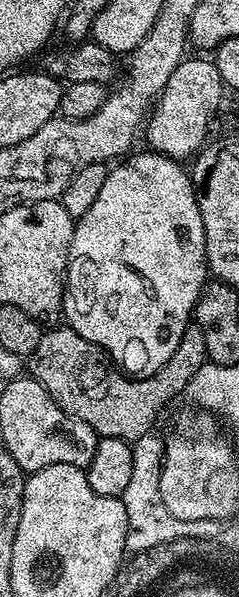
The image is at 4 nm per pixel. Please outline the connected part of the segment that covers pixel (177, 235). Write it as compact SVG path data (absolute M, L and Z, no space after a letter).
M144 152L125 159L130 161L122 160L118 169L110 168L99 199L76 222L73 246L69 248L69 268L65 271L63 306L68 328L105 350L133 377L149 377L171 359L175 347L179 347L179 339L183 339L183 331L191 324L201 288L207 283L205 232L192 176L186 170L184 173L172 157Z

